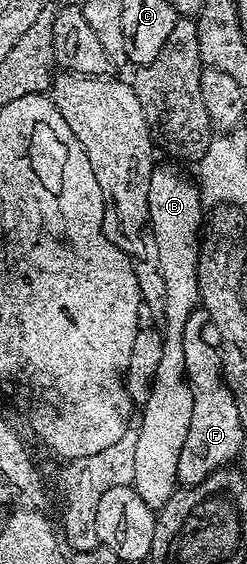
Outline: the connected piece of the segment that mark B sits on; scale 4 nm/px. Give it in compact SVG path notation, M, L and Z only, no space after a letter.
M164 161L162 165L153 166L150 179L150 201L148 202L148 214L150 231L154 234L160 252L161 273L165 282L165 313L162 318L162 358L158 364L157 372L154 373L154 381L151 383L150 397L142 405L142 421L138 426L139 437L136 445L133 487L140 497L153 510L158 511L164 507L174 491L177 490L177 467L178 456L182 451L182 445L186 441L186 433L189 432L190 421L193 417L193 391L188 383L185 373L185 351L182 337L185 336L186 322L193 318L196 307L200 305L200 290L198 289L197 261L200 255L200 232L204 223L203 200L200 197L197 184L184 177L178 171L177 164Z

